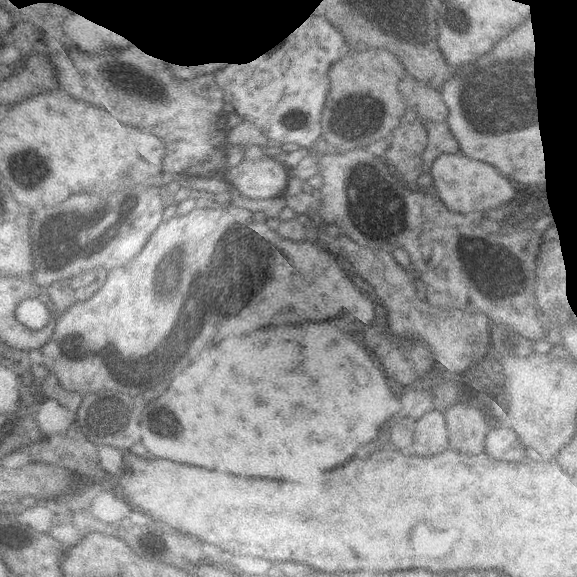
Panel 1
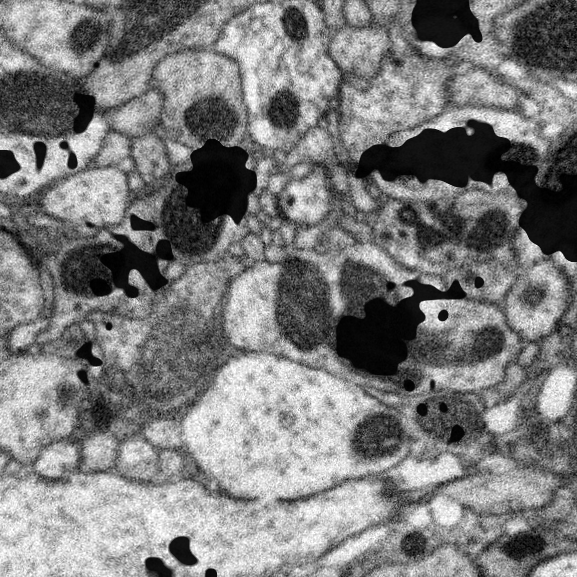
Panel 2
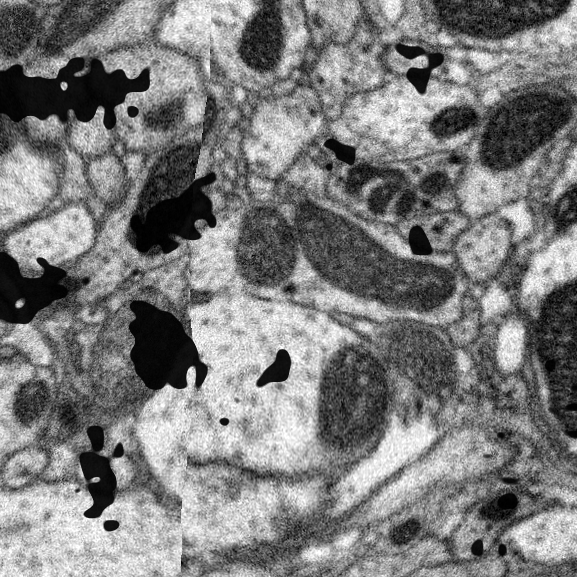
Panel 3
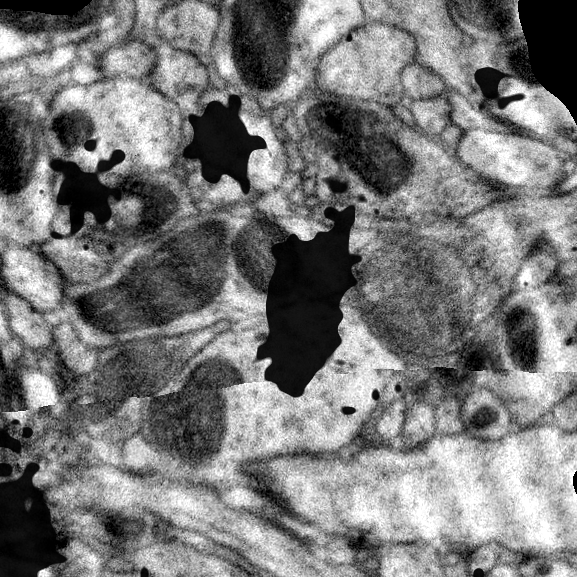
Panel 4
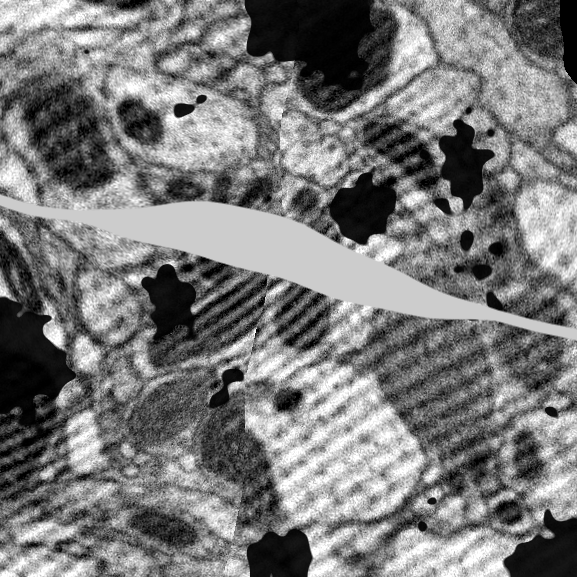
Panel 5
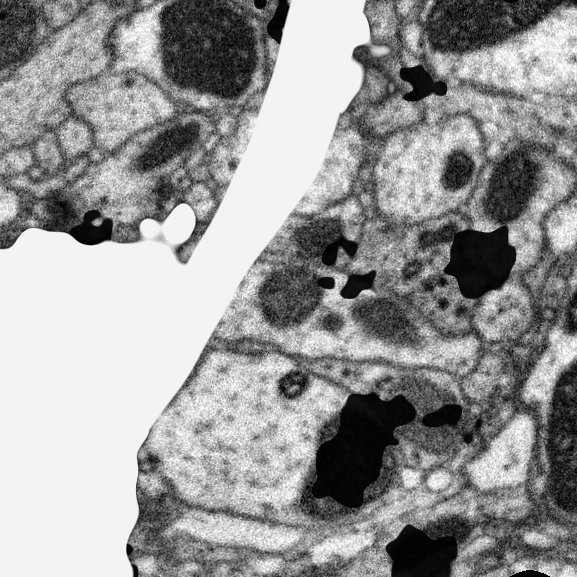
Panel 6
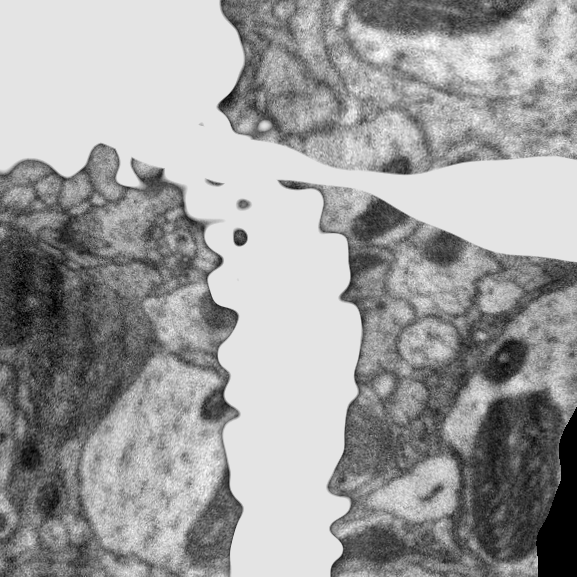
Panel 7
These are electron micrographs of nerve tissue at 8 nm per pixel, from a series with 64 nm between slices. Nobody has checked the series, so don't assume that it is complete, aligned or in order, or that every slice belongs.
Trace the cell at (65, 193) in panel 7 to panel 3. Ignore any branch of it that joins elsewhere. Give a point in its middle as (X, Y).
(93, 133)

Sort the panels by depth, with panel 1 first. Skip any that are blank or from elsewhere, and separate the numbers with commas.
1, 2, 3, 4, 5, 6, 7

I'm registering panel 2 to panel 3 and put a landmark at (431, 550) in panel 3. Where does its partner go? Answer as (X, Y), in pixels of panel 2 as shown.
(442, 572)

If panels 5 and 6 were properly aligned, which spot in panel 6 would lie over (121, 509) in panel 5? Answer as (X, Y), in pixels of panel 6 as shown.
(466, 519)

